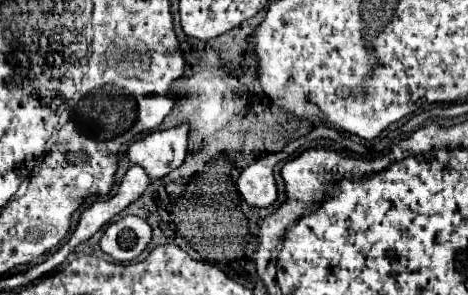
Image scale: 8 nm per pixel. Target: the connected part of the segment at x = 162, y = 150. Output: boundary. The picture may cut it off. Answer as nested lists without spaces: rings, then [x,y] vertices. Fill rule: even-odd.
[[[187,126],[157,130],[143,140],[137,140],[125,152],[131,166],[141,166],[151,180],[167,176],[179,168],[187,152]]]

